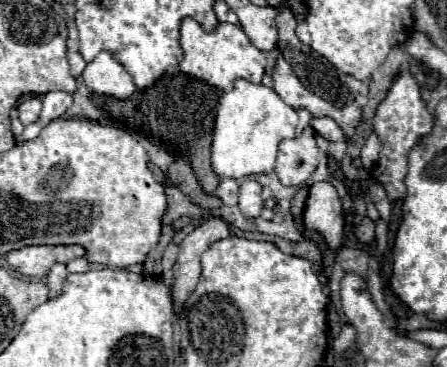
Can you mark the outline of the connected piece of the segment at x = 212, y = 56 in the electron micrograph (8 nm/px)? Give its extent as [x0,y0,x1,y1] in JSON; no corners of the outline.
[177,17,265,91]

